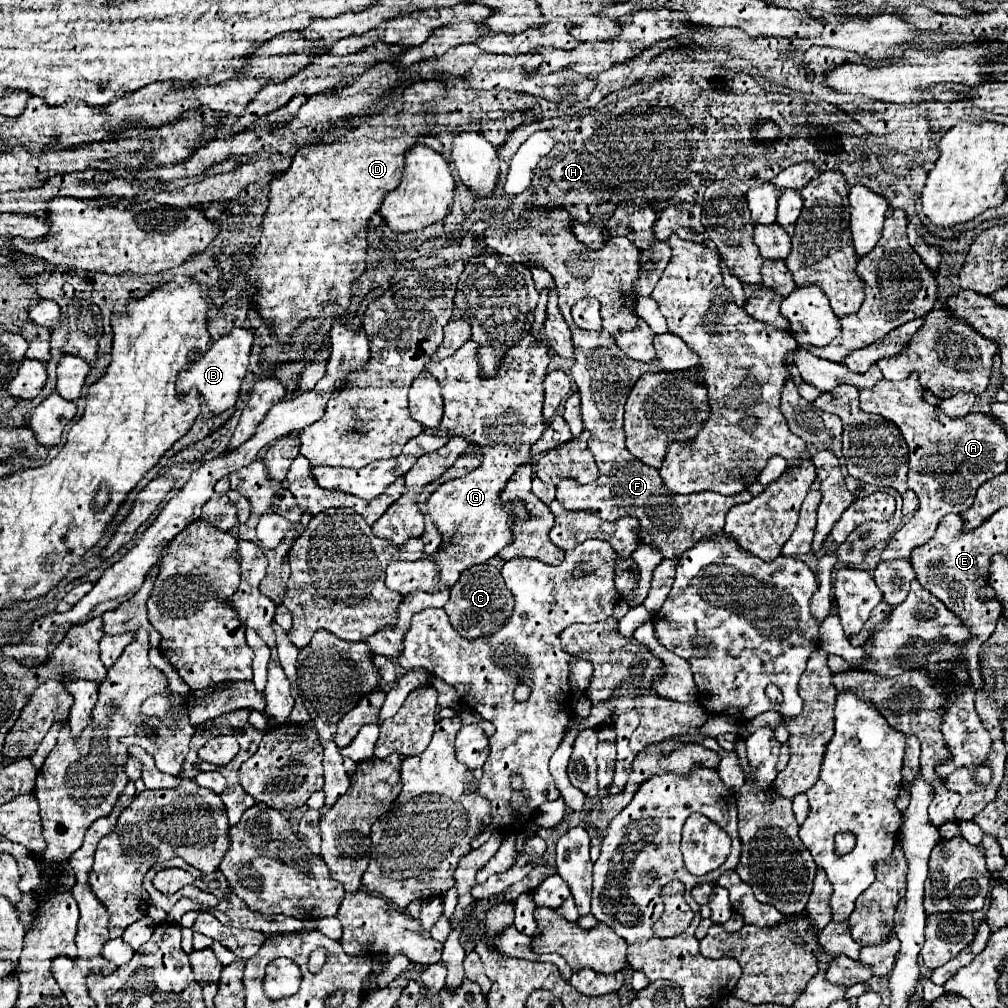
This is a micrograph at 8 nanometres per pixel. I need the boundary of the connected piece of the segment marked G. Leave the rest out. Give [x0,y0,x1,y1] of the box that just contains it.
[386,336,550,596]

